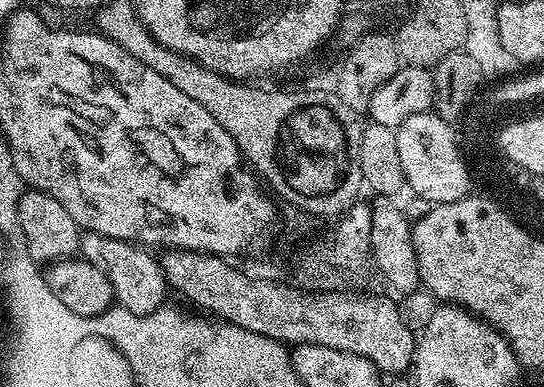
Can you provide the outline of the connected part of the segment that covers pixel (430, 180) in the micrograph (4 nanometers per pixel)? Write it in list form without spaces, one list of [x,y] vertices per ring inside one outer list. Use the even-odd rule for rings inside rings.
[[[428,112],[409,116],[396,129],[397,152],[401,155],[401,168],[405,172],[406,189],[417,197],[423,197],[430,204],[452,202],[467,197],[463,189],[467,177],[459,158],[456,158],[448,125],[439,118],[438,113]]]

